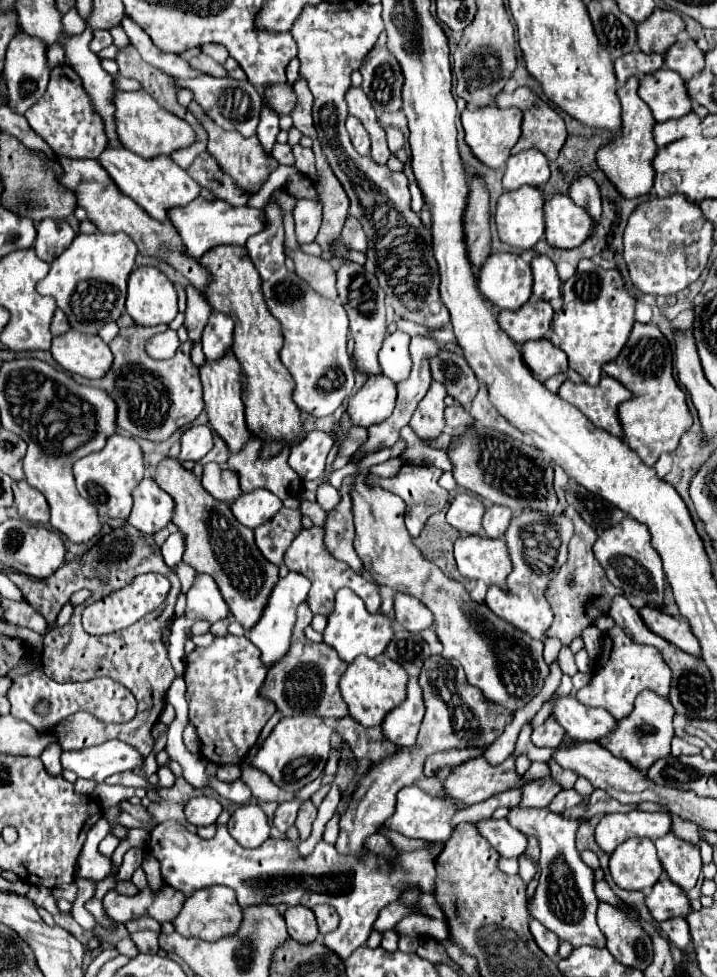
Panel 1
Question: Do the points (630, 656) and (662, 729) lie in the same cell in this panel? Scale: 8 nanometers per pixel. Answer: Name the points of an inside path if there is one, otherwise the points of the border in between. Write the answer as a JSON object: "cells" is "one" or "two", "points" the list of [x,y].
{"cells":"two","points":[[618,722],[633,712],[635,699],[641,691],[651,690],[663,697],[668,697]]}

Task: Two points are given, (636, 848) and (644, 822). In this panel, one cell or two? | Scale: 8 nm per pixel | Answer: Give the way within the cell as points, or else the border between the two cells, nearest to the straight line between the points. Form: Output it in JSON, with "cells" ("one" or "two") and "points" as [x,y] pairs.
{"cells":"two","points":[[610,856],[621,843],[629,839],[647,838],[654,842]]}

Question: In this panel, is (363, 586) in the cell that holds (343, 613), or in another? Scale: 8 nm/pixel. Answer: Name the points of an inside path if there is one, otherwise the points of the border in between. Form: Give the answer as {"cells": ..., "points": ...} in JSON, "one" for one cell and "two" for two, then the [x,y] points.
{"cells":"two","points":[[328,616],[334,609],[336,592],[342,588],[349,588],[351,591],[354,591],[365,602],[366,608],[370,612],[379,612]]}

